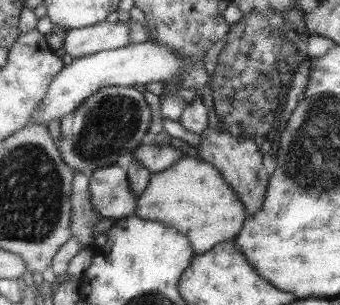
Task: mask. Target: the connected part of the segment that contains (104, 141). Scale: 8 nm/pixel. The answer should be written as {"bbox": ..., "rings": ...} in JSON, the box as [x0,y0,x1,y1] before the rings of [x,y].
{"bbox":[58,86,151,172],"rings":[[[105,86],[61,119],[58,149],[65,164],[77,172],[113,166],[123,154],[132,154],[148,133],[151,109],[144,94],[129,86]]]}

